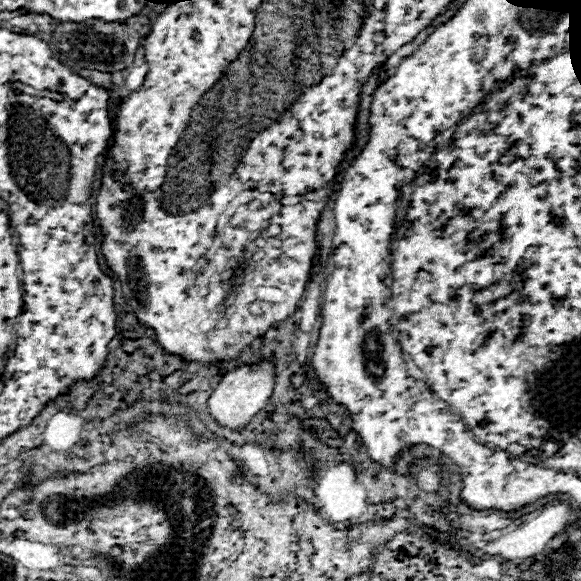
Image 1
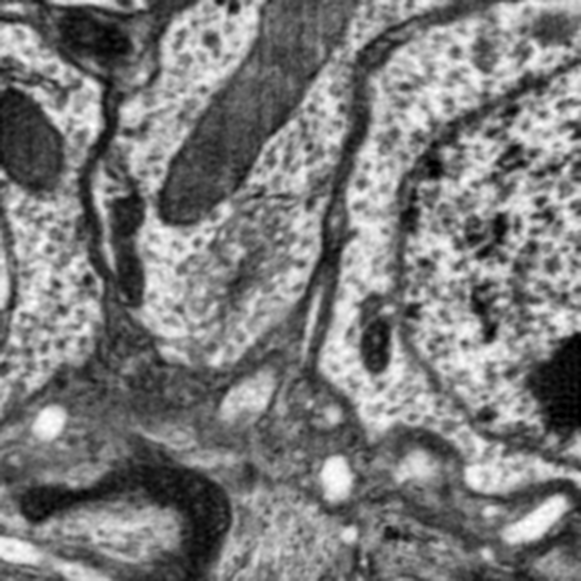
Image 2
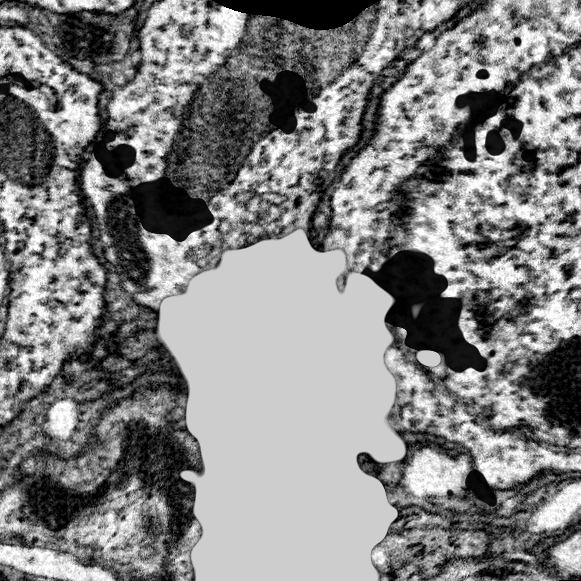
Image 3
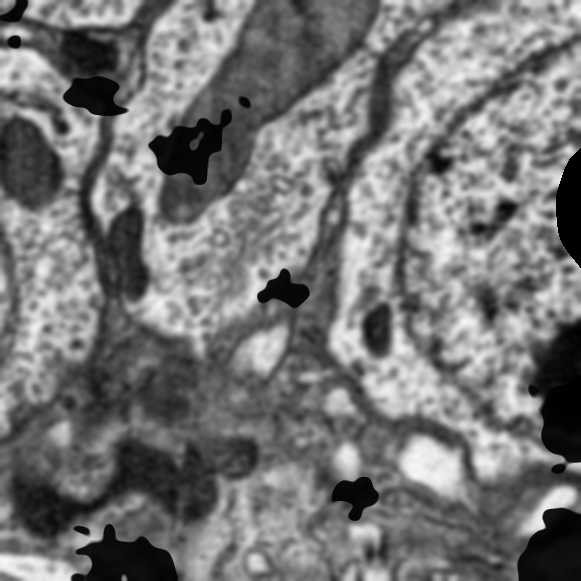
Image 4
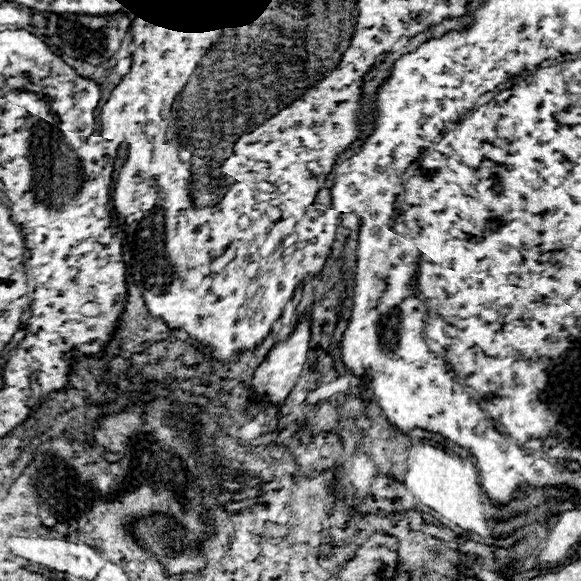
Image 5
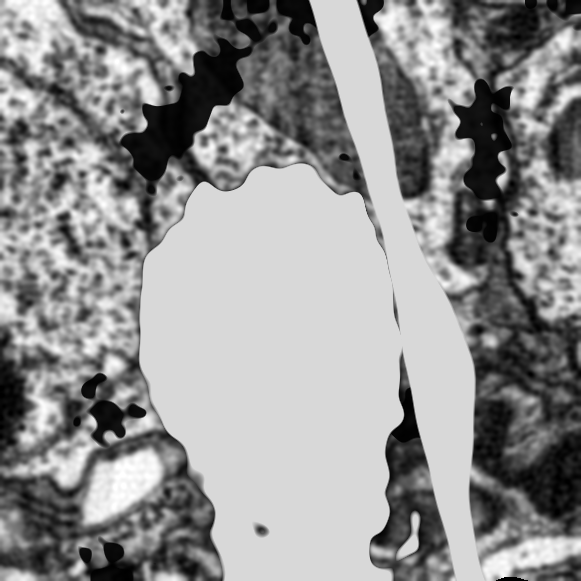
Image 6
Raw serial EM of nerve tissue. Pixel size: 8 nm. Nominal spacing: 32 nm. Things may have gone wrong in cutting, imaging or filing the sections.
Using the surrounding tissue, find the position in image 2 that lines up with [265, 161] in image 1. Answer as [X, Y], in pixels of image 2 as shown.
[271, 164]

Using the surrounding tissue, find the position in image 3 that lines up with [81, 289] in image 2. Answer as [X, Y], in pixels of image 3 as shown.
[79, 282]

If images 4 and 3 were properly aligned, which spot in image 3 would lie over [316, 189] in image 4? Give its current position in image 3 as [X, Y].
[306, 197]

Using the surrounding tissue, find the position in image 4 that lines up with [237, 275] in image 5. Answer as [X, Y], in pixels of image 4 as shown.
[210, 285]

